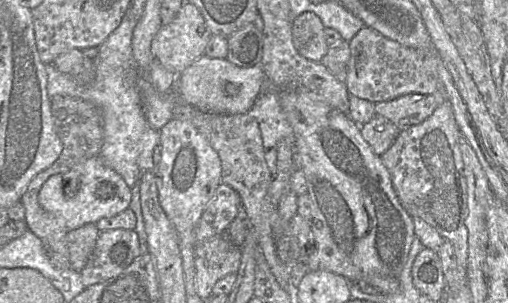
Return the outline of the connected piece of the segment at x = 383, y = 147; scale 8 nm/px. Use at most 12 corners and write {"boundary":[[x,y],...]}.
{"boundary":[[375,115],[360,133],[381,156],[400,130],[387,118]]}

